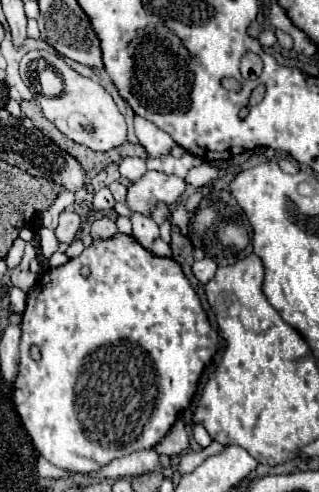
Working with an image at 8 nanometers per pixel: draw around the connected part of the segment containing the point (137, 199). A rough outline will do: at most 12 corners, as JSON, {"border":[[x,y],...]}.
{"border":[[147,172],[127,192],[127,206],[149,216],[155,202],[173,204],[187,182]]}

